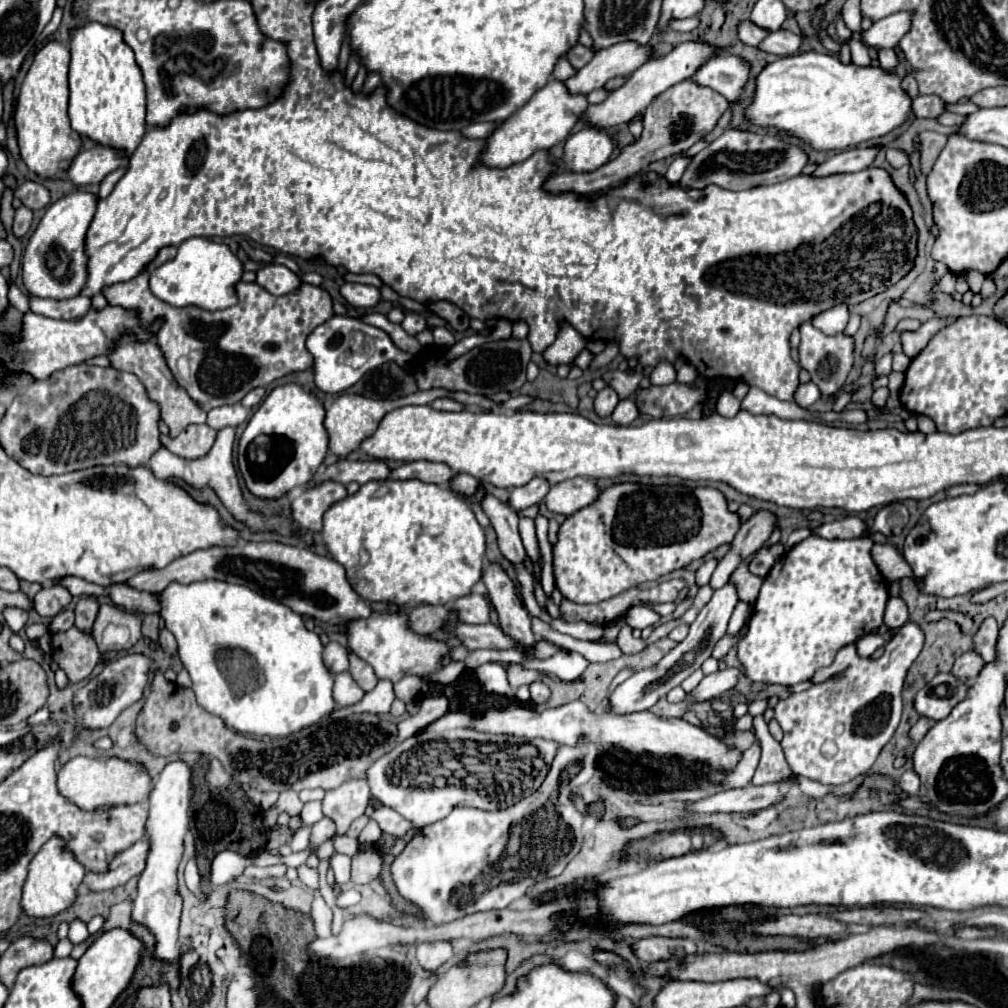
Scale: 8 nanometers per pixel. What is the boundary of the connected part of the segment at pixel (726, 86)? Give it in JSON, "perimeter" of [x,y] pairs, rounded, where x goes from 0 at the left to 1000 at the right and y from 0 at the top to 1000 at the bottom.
{"perimeter":[[[714,55],[702,59],[690,72],[685,76],[690,84],[704,86],[716,92],[722,100],[730,100],[736,92],[742,78],[742,63],[726,55]]]}

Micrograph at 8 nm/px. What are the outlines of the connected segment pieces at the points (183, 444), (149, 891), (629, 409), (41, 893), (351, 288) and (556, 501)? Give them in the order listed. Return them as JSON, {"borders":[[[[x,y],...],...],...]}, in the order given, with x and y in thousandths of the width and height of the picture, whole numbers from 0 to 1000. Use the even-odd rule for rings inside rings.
{"borders":[[[[187,422],[177,434],[165,436],[163,441],[181,455],[196,455],[208,447],[212,436],[214,428],[206,422]]],[[[171,755],[153,775],[153,783],[147,791],[147,814],[145,830],[149,832],[149,844],[145,850],[145,862],[137,874],[137,888],[133,892],[131,912],[145,918],[157,932],[155,949],[159,953],[177,951],[177,920],[181,890],[177,886],[175,862],[183,846],[183,828],[187,824],[187,805],[188,805],[188,761],[183,755]]],[[[617,396],[607,408],[607,418],[611,422],[625,422],[631,416],[631,412],[633,412],[633,406],[629,396]]],[[[52,830],[30,854],[28,858],[28,868],[22,880],[22,902],[30,908],[30,910],[50,910],[60,906],[62,902],[69,900],[73,890],[75,890],[75,882],[83,872],[85,862],[75,854],[73,846],[69,842],[65,842],[65,834],[62,834],[60,830]]],[[[342,280],[337,291],[345,299],[345,303],[351,307],[365,307],[365,305],[375,303],[375,299],[377,299],[377,287],[367,285],[367,283]]],[[[571,473],[558,477],[550,483],[546,483],[542,491],[542,503],[548,509],[558,509],[558,511],[567,511],[581,501],[587,501],[593,495],[593,481],[587,475],[581,473]]]]}

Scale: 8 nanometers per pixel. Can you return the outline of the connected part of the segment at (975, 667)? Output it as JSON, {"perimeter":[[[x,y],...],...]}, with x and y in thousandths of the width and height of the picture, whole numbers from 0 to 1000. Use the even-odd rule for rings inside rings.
{"perimeter":[[[958,646],[956,650],[952,650],[944,662],[946,672],[950,672],[950,676],[964,676],[972,664],[976,662],[976,654],[970,652],[966,646]]]}

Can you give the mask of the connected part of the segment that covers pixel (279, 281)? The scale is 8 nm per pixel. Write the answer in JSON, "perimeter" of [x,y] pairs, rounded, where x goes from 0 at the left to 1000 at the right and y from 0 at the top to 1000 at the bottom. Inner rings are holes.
{"perimeter":[[[264,263],[256,269],[256,283],[260,283],[270,293],[286,293],[298,287],[298,275],[282,263]]]}

